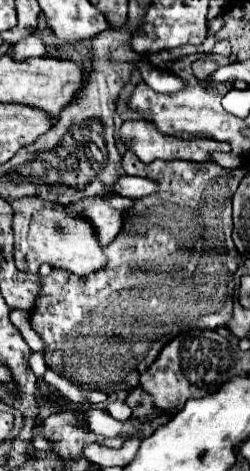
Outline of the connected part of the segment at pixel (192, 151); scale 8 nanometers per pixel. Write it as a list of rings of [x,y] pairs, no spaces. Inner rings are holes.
[[[125,121],[119,129],[119,135],[121,135],[121,141],[123,145],[133,151],[141,163],[151,163],[155,159],[161,159],[161,161],[173,161],[173,159],[183,159],[183,161],[207,161],[209,153],[211,151],[223,151],[223,153],[229,153],[231,147],[229,143],[225,141],[217,141],[217,139],[189,139],[189,141],[183,141],[183,139],[175,139],[175,137],[167,137],[163,133],[157,131],[157,127],[153,127],[153,123],[149,121]]]

